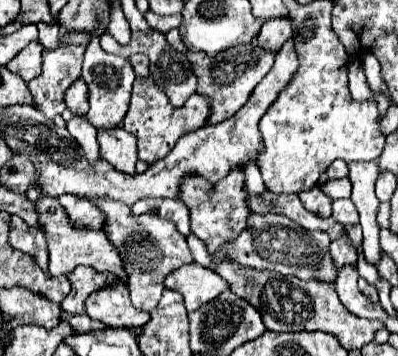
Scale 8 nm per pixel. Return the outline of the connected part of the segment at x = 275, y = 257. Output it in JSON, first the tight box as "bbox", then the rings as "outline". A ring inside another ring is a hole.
{"bbox":[187,214,337,284],"outline":[[[251,214],[247,220],[247,228],[241,232],[239,238],[235,238],[233,242],[227,242],[215,258],[211,258],[207,254],[205,244],[195,238],[193,234],[189,234],[187,238],[191,256],[197,264],[211,268],[213,260],[223,260],[225,256],[229,256],[231,260],[255,268],[255,270],[275,270],[277,274],[283,276],[297,276],[301,280],[319,280],[319,282],[327,282],[327,284],[335,284],[337,278],[337,268],[335,262],[329,254],[329,244],[331,238],[327,236],[327,232],[309,232],[305,228],[299,228],[299,224],[295,224],[293,220],[287,220],[287,216],[279,216],[279,214]]]}

